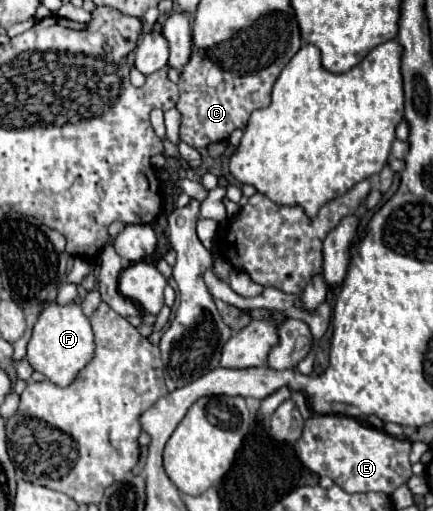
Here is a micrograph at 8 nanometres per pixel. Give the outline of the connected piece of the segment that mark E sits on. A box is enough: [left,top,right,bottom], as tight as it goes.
[299,415,413,495]

